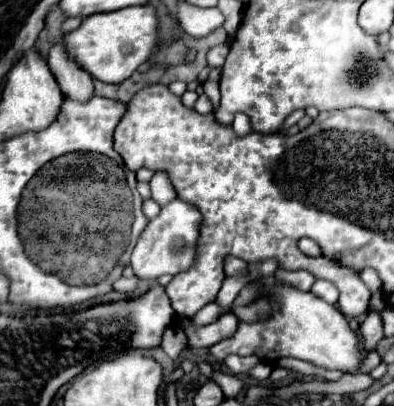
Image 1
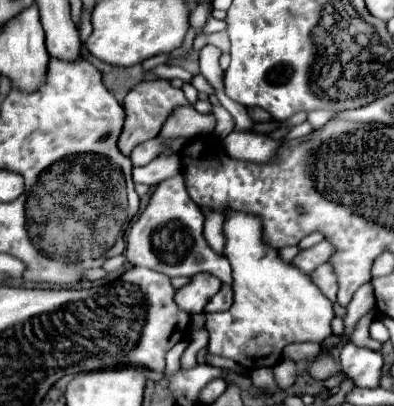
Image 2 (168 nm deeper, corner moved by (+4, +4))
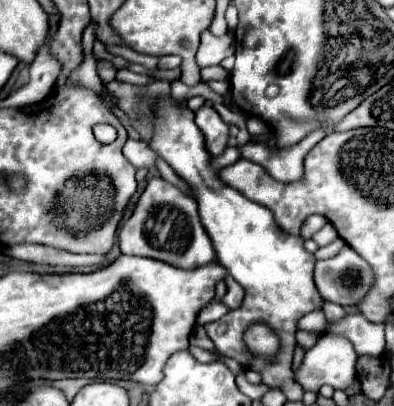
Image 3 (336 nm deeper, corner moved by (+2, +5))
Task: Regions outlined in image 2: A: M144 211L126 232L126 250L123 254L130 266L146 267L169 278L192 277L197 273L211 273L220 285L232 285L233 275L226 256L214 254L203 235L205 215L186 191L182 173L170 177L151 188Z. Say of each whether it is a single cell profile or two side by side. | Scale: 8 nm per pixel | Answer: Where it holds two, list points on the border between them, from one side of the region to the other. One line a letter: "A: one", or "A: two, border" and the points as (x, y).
A: one

